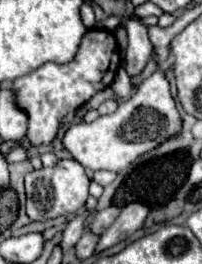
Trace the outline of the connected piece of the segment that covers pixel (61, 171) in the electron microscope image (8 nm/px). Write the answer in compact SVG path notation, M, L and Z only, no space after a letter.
M61 159L55 167L35 169L25 175L25 191L27 191L27 217L31 221L47 221L59 215L69 215L83 209L89 197L89 177L85 169L75 159Z

